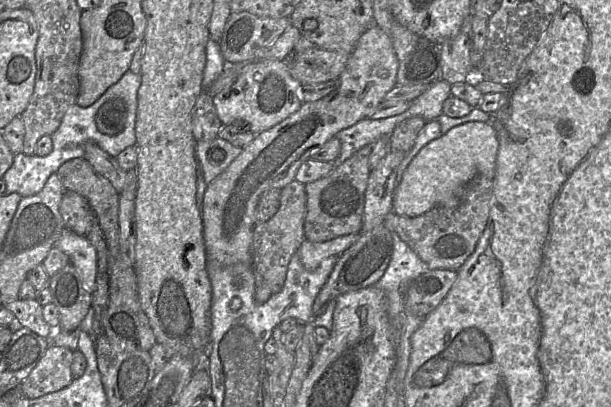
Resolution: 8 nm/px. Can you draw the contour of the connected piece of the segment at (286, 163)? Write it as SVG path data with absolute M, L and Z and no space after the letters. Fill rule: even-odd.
M372 24L351 52L334 91L317 101L303 103L298 111L285 120L266 131L255 134L252 142L243 148L242 153L208 184L204 194L201 215L208 261L217 260L224 265L244 264L253 266L253 230L256 226L256 210L262 194L270 189L282 190L295 179L300 166L339 131L356 124L362 119L369 118L385 99L386 94L396 85L398 67L398 58L390 36L379 26Z

